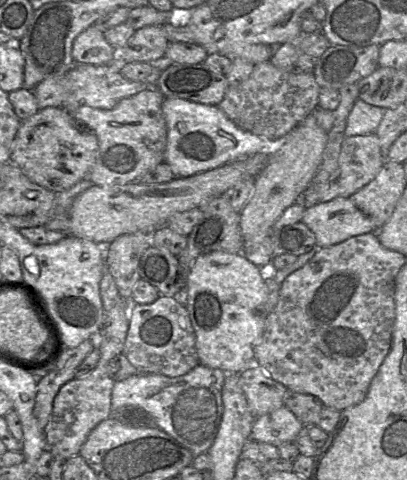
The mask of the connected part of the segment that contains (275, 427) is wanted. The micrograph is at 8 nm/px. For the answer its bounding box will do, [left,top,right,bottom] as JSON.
[251,406,305,447]

